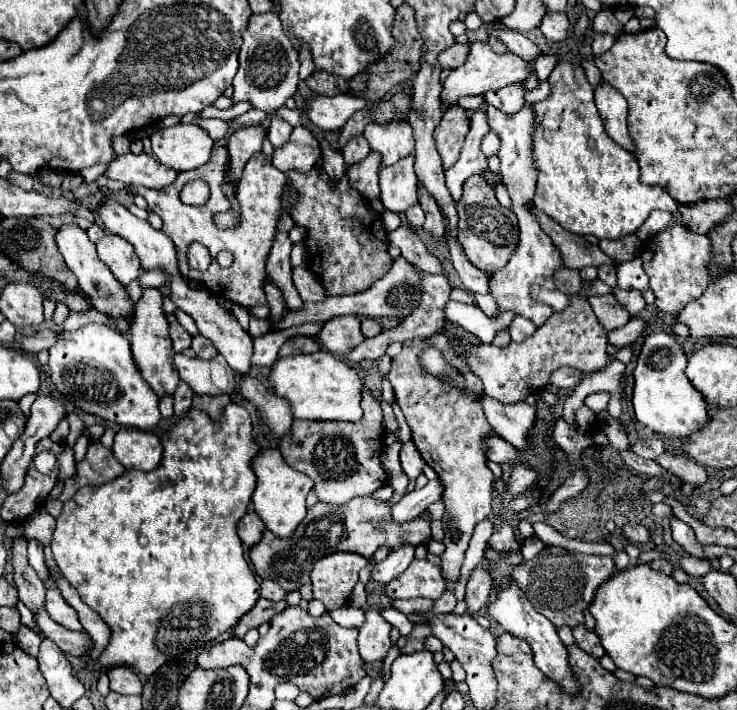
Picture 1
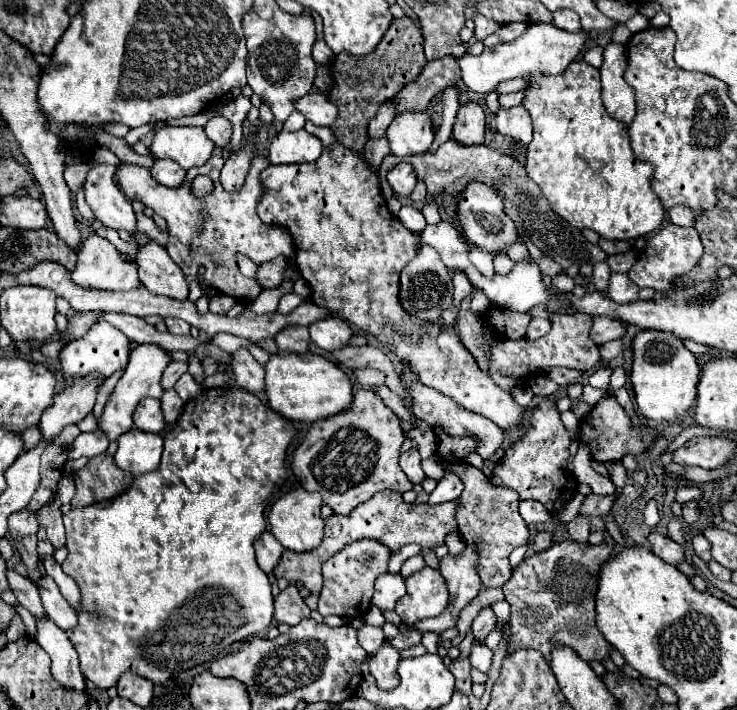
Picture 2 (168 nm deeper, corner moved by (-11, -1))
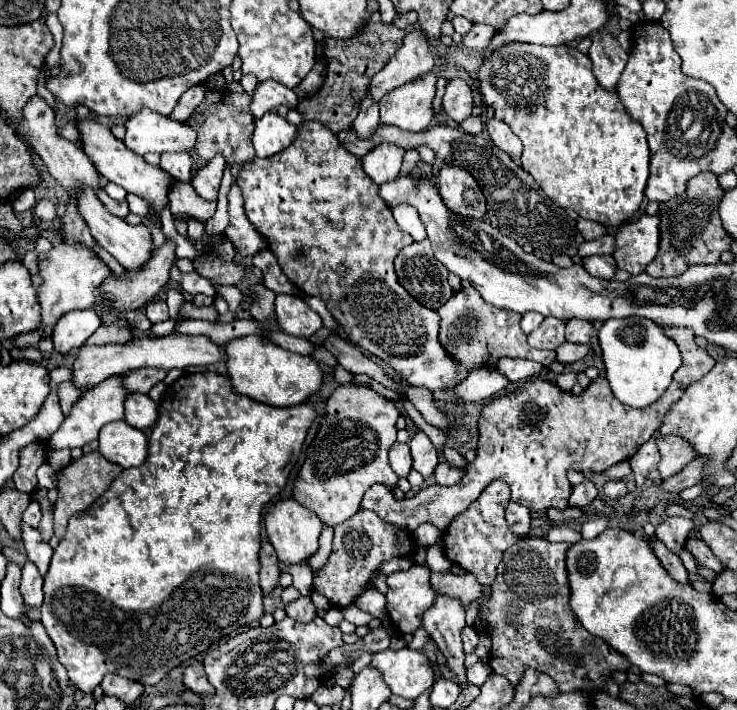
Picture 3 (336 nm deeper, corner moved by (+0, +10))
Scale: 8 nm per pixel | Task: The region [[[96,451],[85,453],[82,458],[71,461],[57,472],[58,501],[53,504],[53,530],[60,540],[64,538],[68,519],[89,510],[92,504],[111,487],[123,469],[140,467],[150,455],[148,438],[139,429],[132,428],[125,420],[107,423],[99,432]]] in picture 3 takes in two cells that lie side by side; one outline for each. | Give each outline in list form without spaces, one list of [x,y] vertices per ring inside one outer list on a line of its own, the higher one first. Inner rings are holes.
[[[125,420],[104,425],[97,440],[100,455],[123,469],[140,467],[150,455],[146,434],[132,428]]]
[[[99,451],[85,453],[82,458],[71,461],[68,466],[57,472],[58,501],[53,504],[53,530],[60,540],[64,538],[68,519],[89,510],[92,504],[111,487],[123,468],[111,463],[100,455]]]

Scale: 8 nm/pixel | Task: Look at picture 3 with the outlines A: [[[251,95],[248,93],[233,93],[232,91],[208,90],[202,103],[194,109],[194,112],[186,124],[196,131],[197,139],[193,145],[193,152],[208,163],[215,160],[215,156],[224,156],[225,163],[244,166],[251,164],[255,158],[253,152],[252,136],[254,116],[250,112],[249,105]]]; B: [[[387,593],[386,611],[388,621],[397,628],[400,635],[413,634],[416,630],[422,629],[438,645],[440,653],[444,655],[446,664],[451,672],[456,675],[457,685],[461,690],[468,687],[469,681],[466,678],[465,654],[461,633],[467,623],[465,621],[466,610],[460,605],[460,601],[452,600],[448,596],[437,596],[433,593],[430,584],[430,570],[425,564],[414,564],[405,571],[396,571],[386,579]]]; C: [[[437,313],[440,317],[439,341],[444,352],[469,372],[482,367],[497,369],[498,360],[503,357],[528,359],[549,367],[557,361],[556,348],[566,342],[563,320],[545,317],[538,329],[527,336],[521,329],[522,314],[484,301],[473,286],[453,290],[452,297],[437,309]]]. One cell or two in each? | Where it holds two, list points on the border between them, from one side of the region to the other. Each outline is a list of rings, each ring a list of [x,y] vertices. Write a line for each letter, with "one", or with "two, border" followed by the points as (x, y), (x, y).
A: one
B: two, border (436, 595), (431, 605), (423, 613), (421, 628)
C: two, border (527, 336), (526, 340), (535, 348), (554, 350)

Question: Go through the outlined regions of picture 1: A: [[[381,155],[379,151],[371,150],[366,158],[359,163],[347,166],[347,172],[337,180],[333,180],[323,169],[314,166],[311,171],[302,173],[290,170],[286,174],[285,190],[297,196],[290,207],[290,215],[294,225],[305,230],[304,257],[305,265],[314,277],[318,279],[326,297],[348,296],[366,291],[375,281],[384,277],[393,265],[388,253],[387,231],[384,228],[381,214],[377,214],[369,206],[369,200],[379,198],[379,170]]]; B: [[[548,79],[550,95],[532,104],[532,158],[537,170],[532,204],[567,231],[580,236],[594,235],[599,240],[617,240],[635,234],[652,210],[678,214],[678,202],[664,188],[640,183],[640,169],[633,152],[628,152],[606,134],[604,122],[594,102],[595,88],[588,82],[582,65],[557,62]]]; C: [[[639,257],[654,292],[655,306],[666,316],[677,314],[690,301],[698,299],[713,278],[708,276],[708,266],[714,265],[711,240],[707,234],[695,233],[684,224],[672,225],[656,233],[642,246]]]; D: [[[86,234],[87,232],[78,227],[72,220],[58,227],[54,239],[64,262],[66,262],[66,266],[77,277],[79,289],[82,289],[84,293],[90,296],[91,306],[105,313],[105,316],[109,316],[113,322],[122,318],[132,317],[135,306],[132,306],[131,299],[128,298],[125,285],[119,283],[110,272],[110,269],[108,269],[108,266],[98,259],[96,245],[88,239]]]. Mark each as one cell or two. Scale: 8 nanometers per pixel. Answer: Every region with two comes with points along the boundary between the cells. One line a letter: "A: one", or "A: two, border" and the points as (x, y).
A: two, border (346, 173), (348, 183), (368, 200)
B: one
C: one
D: one

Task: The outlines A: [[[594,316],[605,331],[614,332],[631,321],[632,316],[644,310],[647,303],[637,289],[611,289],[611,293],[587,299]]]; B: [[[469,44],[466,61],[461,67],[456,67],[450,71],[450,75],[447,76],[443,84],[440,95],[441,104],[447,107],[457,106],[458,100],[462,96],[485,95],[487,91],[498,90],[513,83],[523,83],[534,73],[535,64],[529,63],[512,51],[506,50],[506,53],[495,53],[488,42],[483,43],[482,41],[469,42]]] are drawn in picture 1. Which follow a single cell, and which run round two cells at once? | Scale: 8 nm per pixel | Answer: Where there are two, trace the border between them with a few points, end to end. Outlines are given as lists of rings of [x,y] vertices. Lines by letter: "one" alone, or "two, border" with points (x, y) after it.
A: two, border (610, 294), (621, 305), (631, 316)
B: one

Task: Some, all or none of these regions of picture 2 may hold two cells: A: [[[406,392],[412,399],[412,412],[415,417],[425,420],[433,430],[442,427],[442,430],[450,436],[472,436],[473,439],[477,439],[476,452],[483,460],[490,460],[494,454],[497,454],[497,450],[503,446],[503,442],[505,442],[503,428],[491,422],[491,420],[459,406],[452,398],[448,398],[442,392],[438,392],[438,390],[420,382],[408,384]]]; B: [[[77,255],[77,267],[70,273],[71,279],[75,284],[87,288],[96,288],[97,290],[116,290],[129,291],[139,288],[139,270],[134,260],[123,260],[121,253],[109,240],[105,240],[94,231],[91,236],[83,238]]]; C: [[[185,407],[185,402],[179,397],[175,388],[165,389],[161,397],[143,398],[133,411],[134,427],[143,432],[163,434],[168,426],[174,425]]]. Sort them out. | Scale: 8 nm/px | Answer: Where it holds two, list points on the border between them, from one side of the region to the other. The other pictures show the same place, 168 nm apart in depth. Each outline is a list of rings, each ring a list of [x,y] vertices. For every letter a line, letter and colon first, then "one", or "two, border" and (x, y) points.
A: one
B: one
C: two, border (160, 399), (161, 411), (167, 426)

